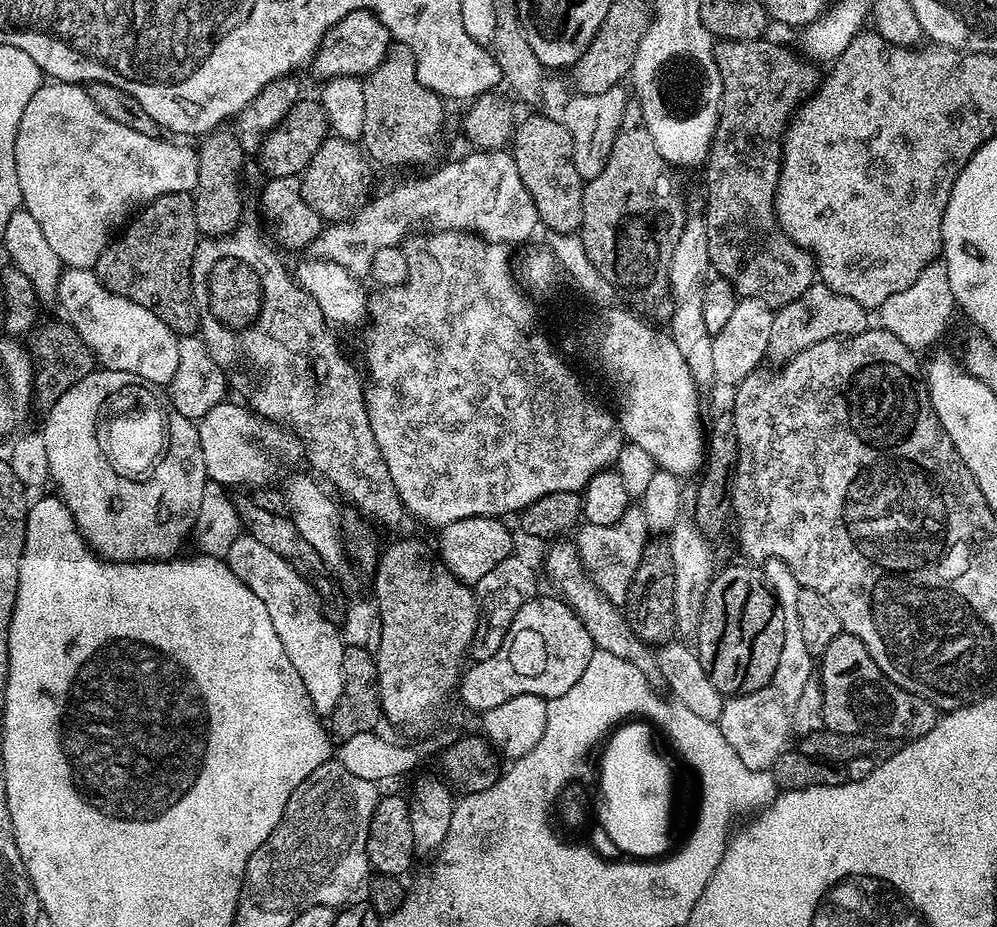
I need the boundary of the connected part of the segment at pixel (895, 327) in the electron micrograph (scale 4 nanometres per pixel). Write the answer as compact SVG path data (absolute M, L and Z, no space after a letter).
M942 262L928 264L906 290L898 290L898 294L890 294L886 302L878 310L879 327L885 328L898 342L902 342L907 348L921 350L928 348L931 344L936 344L940 340L940 335L948 328L948 323L952 320L952 311L957 311L958 305L954 294L950 290L950 278L948 277L948 267Z

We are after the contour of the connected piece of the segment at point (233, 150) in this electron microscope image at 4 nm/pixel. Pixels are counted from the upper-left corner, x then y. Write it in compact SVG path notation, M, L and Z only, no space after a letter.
M217 130L209 132L198 144L198 186L194 193L196 201L196 228L201 237L229 236L241 227L240 215L244 204L240 201L240 167L244 164L246 153L240 145L235 131Z

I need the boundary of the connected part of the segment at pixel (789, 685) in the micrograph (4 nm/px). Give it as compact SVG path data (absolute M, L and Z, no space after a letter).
M780 560L763 561L762 571L768 582L768 586L772 589L773 596L776 597L778 612L785 624L785 640L782 646L782 654L778 661L776 672L768 684L754 693L744 694L740 696L729 697L725 699L721 716L718 721L720 725L720 733L726 738L726 742L730 744L731 749L738 754L738 758L745 763L746 768L750 770L758 770L759 772L769 771L772 764L780 757L781 753L787 747L787 740L791 739L793 716L798 701L802 698L802 693L806 688L806 683L813 679L816 664L814 658L806 650L806 642L802 642L801 626L798 619L798 594L800 593L800 583L792 577L792 571Z

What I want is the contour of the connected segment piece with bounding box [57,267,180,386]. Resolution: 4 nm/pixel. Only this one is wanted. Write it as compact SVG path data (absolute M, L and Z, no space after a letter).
M65 267L60 273L59 290L57 292L58 305L68 315L67 323L86 342L96 358L100 368L118 370L126 374L134 374L142 378L147 384L153 386L167 386L172 383L174 370L178 370L178 342L180 336L173 332L172 327L158 314L154 314L146 306L126 298L122 294L112 292L104 285L104 281L96 277L91 268L69 268Z

